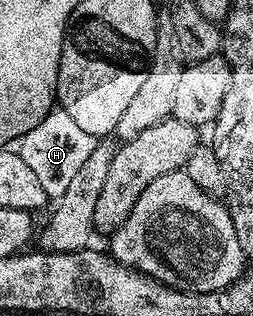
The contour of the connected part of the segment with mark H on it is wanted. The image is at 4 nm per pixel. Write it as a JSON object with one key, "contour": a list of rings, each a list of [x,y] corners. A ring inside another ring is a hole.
{"contour":[[[55,106],[40,123],[22,137],[18,144],[18,151],[39,179],[46,196],[52,200],[60,200],[77,171],[88,162],[88,157],[92,155],[97,143],[97,137],[85,133],[69,117],[67,111],[61,106]]]}

